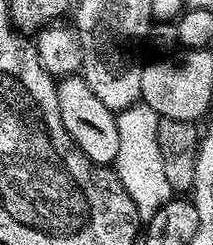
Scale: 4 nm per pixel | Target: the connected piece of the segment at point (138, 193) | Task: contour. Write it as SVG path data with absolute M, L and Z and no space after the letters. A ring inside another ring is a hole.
M135 103L116 116L118 123L118 155L112 164L113 172L120 185L126 190L131 201L135 203L139 216L147 216L160 209L160 206L173 198L172 188L163 174L162 159L158 152L157 129L159 123L157 113L143 103Z

